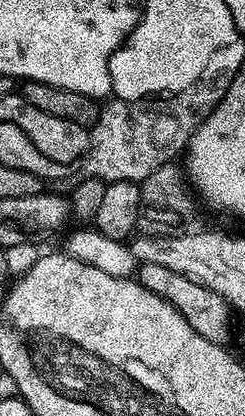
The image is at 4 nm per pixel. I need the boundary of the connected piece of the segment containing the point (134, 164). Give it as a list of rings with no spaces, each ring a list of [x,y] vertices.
[[[211,82],[211,86],[199,86],[199,90],[188,89],[191,94],[187,94],[187,98],[179,97],[179,102],[171,101],[169,96],[164,97],[167,106],[108,101],[108,106],[104,105],[100,109],[99,119],[89,130],[91,142],[85,155],[86,173],[106,183],[117,180],[142,183],[157,168],[178,159],[178,154],[182,155],[186,151],[193,132],[207,121],[203,110],[215,102],[215,94],[219,94],[219,82]]]

